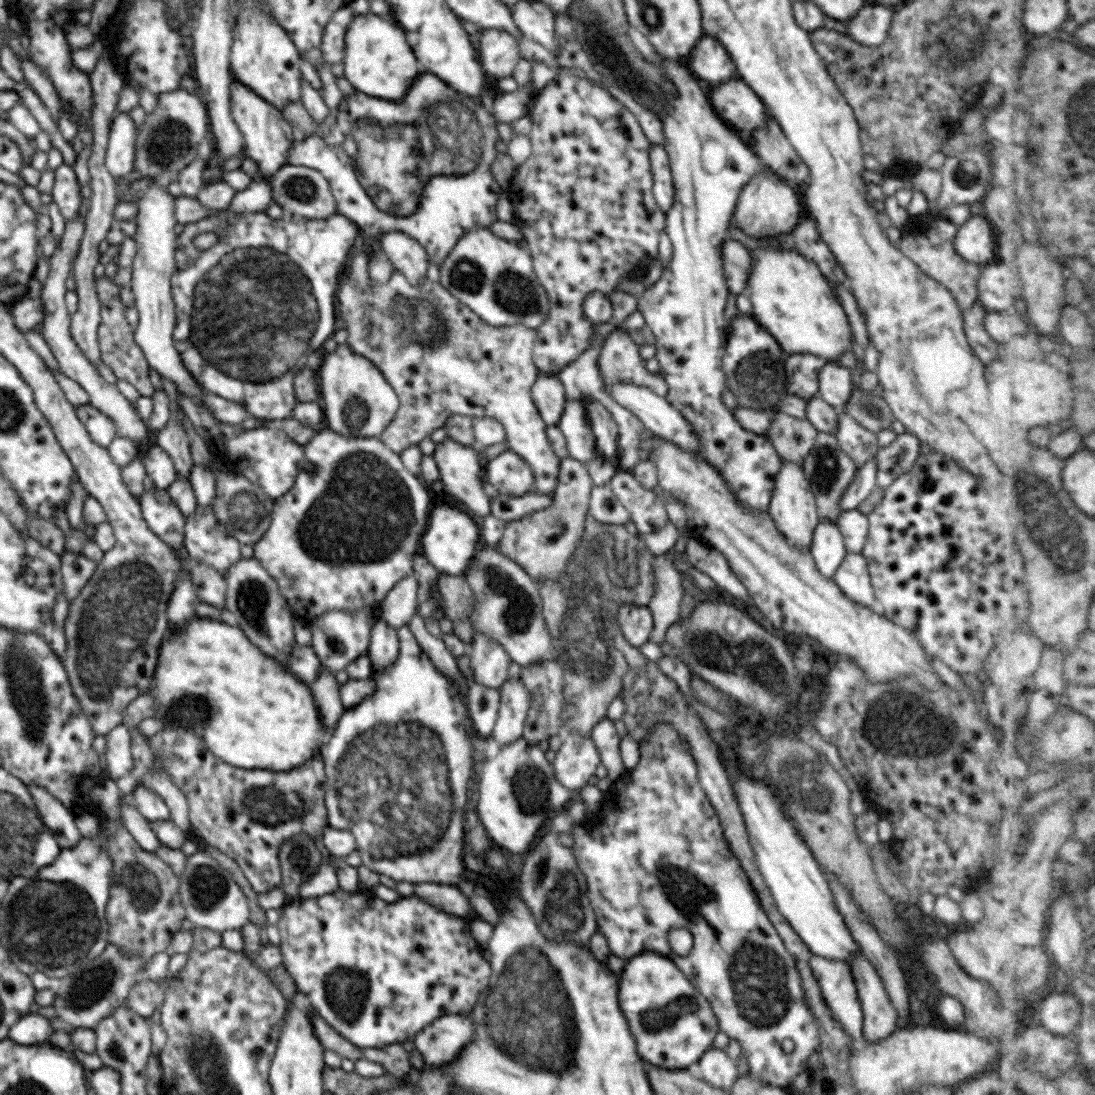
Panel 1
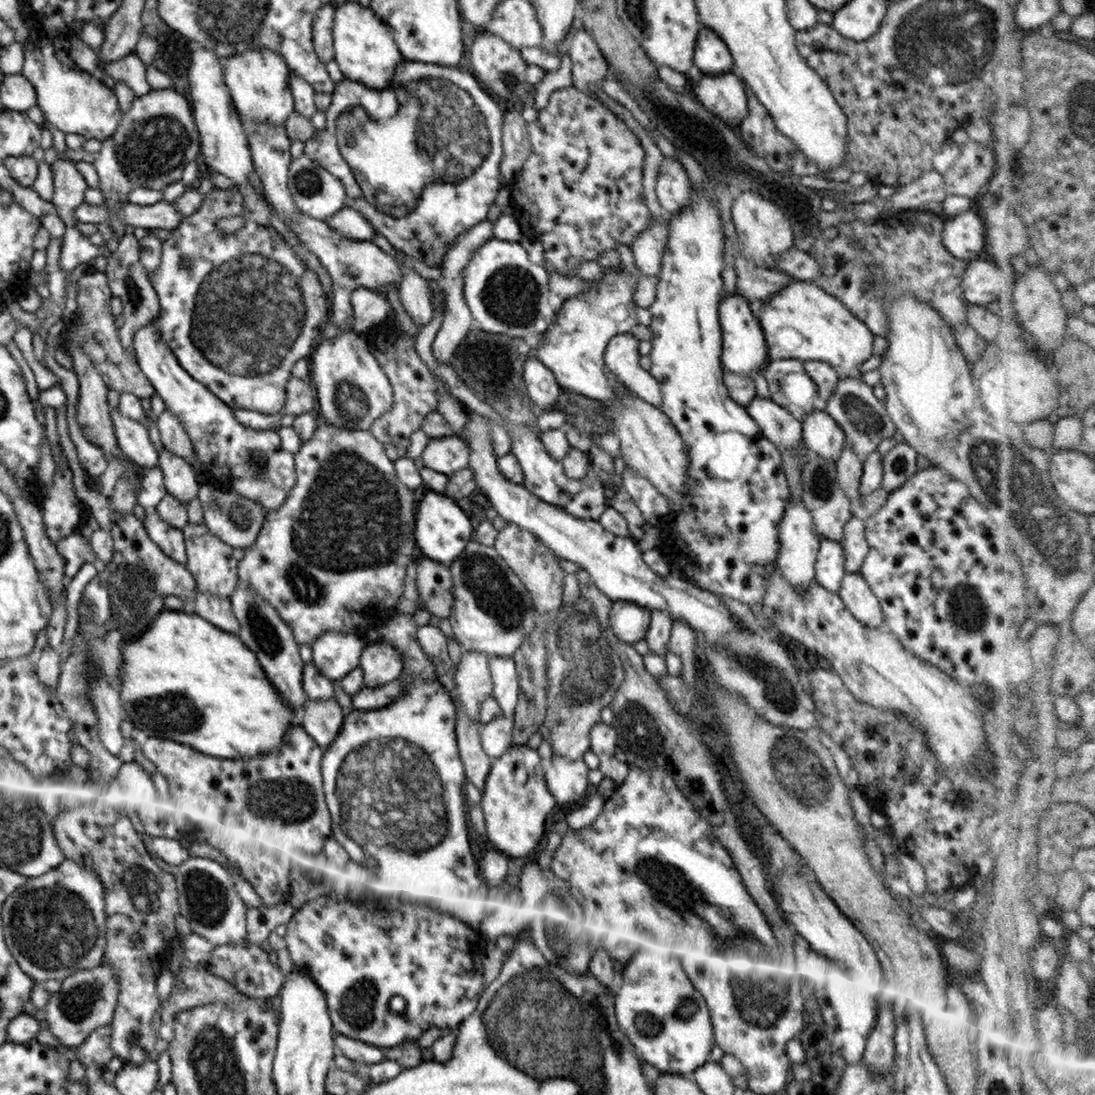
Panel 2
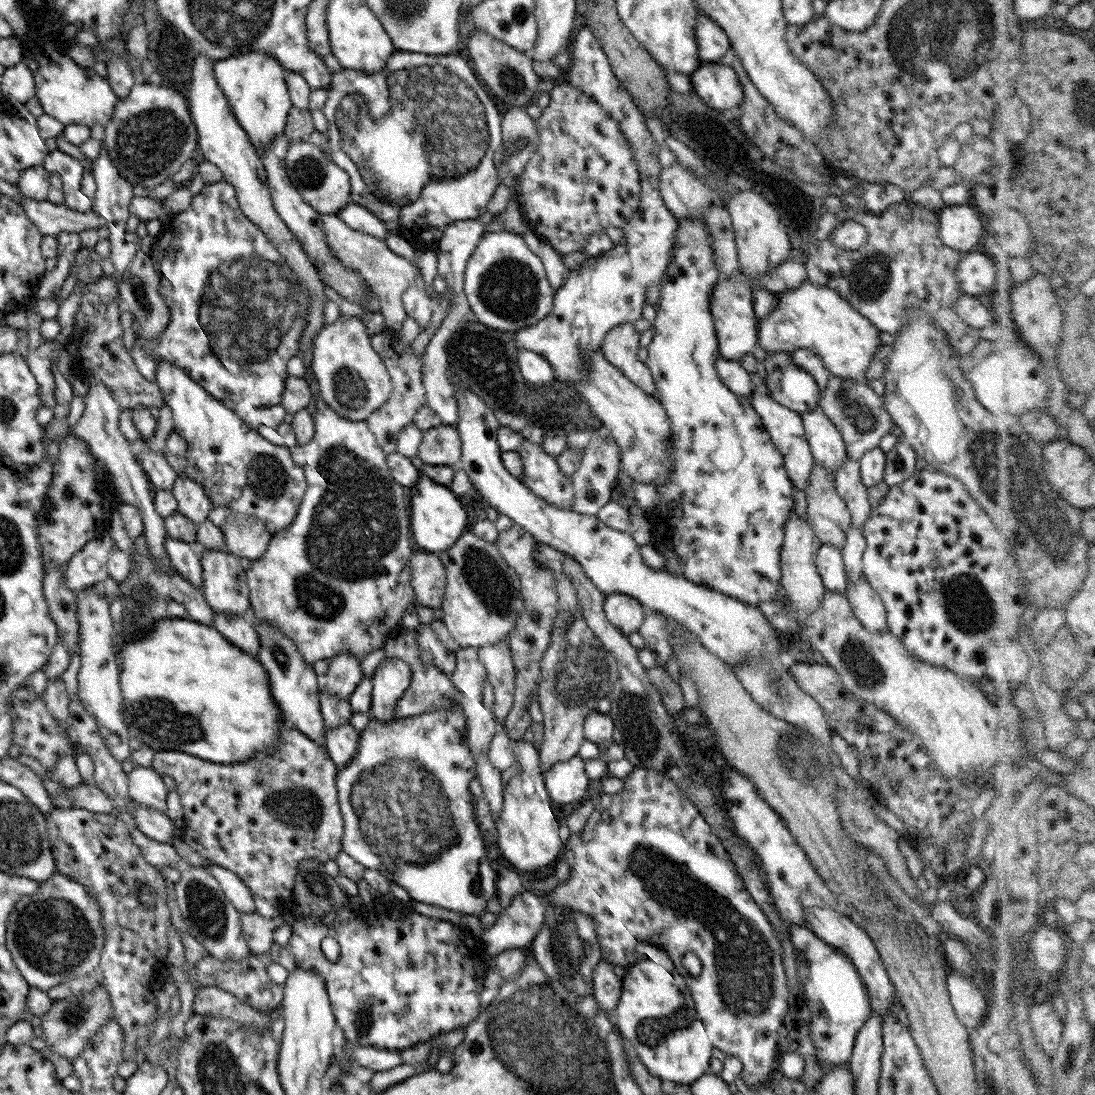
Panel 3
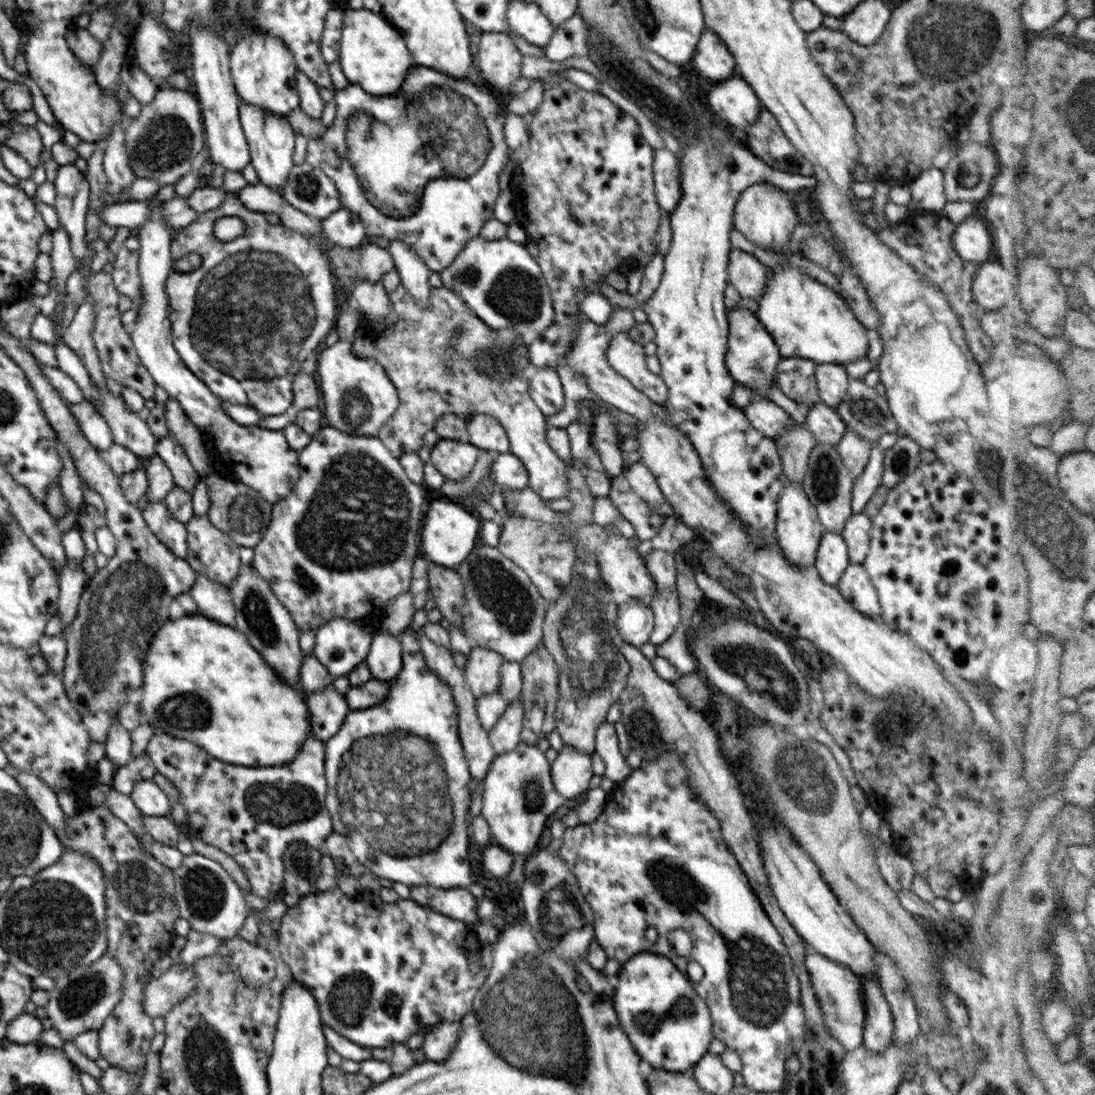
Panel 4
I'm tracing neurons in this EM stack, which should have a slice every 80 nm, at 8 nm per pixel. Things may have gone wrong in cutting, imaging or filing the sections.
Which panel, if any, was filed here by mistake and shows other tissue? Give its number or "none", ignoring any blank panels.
none

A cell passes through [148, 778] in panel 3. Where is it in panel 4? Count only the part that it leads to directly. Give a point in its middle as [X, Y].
[149, 799]

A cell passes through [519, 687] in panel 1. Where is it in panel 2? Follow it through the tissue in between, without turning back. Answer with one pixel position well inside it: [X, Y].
[497, 738]

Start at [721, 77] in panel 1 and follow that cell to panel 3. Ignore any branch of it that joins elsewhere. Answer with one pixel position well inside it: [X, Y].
[713, 44]

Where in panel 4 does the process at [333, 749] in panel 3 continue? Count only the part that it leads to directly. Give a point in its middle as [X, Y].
[328, 710]

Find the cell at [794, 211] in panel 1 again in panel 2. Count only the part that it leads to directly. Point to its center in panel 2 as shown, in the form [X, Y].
[763, 229]

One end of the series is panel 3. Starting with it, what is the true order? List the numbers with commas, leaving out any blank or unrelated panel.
3, 2, 4, 1

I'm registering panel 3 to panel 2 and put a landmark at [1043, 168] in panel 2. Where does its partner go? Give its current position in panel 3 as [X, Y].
[1041, 161]

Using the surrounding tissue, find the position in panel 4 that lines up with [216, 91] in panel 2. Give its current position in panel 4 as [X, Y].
[220, 92]

